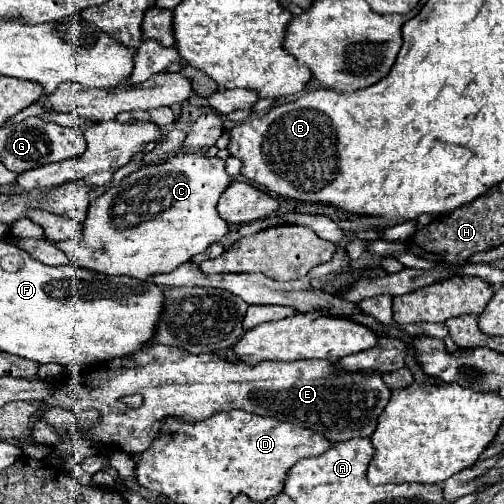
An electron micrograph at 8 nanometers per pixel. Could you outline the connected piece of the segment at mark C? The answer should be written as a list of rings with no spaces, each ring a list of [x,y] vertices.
[[[178,153],[168,163],[140,167],[100,197],[92,199],[88,217],[78,237],[62,241],[58,247],[68,255],[74,267],[102,275],[128,275],[148,281],[158,273],[170,273],[228,233],[228,225],[218,215],[216,203],[230,183],[232,177],[226,173],[224,161],[218,157],[206,159],[202,153]]]

